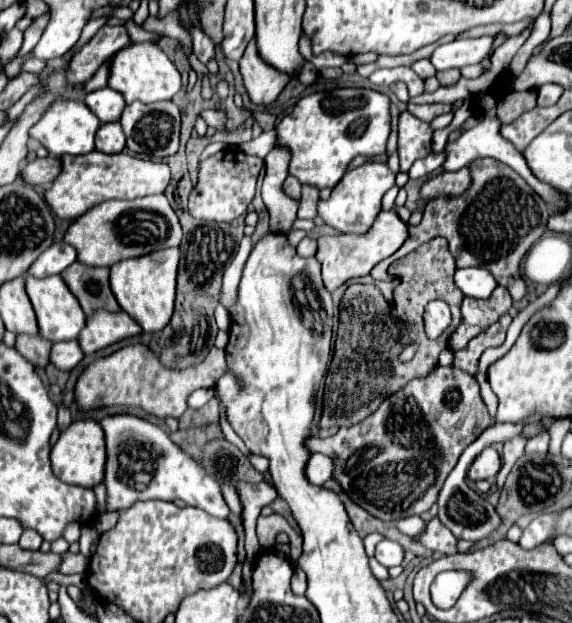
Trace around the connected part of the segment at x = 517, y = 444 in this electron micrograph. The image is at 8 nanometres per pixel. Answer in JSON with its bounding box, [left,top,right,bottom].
[497,437,525,485]

